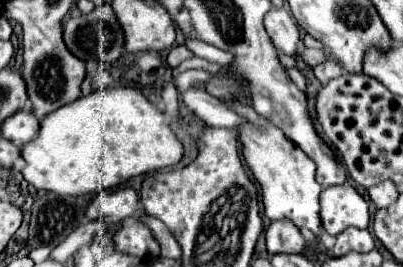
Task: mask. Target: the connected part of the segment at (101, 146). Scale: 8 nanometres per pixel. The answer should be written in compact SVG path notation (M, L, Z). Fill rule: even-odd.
M110 87L94 91L88 97L80 97L72 105L56 109L56 113L48 113L48 117L44 117L40 125L38 137L22 149L22 157L26 161L22 175L36 189L80 197L118 187L136 175L174 167L182 159L182 153L182 143L174 135L170 123L166 121L166 115L154 103L150 103L138 89Z

